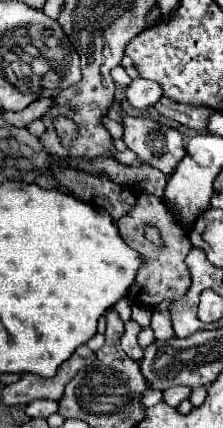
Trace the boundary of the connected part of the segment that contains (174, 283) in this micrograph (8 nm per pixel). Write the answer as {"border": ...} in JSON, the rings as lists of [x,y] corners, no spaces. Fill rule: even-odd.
{"border":[[[141,193],[139,199],[137,199],[137,205],[131,209],[131,213],[127,217],[117,221],[117,227],[119,227],[119,235],[125,239],[125,243],[131,249],[135,249],[141,255],[141,261],[143,261],[141,269],[137,271],[137,277],[135,277],[133,285],[129,287],[127,299],[137,303],[137,305],[145,305],[145,307],[155,307],[155,305],[163,303],[165,299],[171,299],[171,301],[181,299],[191,285],[189,269],[185,265],[185,255],[189,253],[191,243],[189,243],[187,233],[179,227],[175,217],[165,207],[165,203],[155,195]],[[147,225],[157,227],[157,231],[161,235],[161,241],[163,241],[161,245],[153,245],[151,241],[145,239],[143,229]]]}

